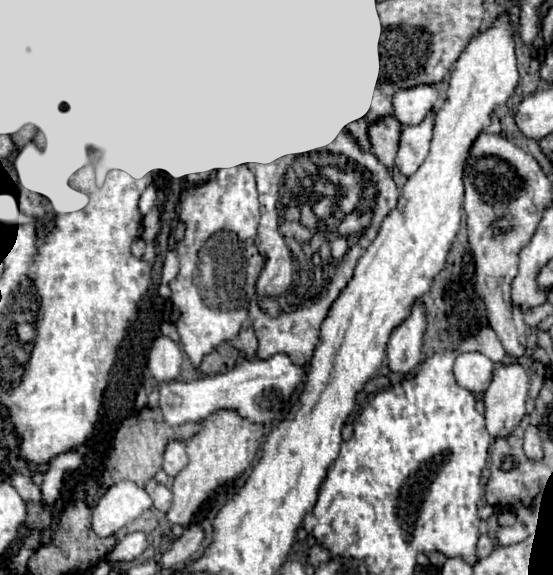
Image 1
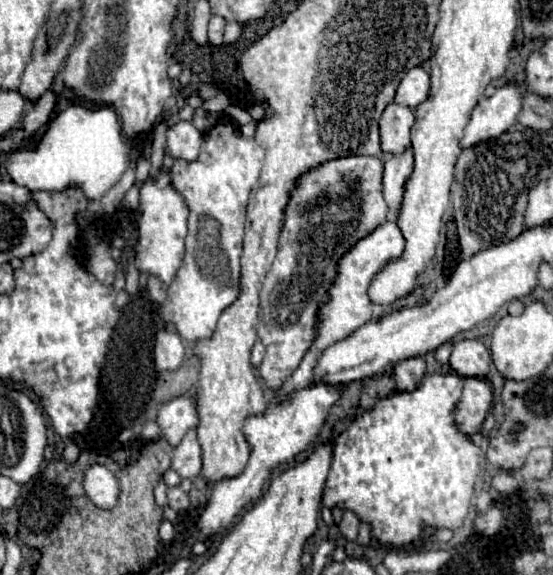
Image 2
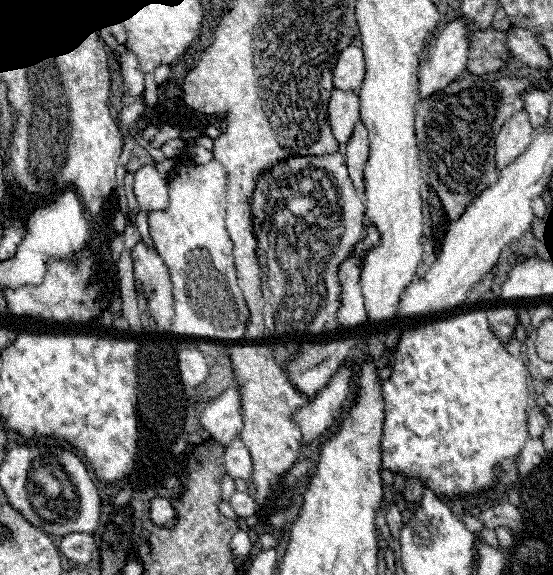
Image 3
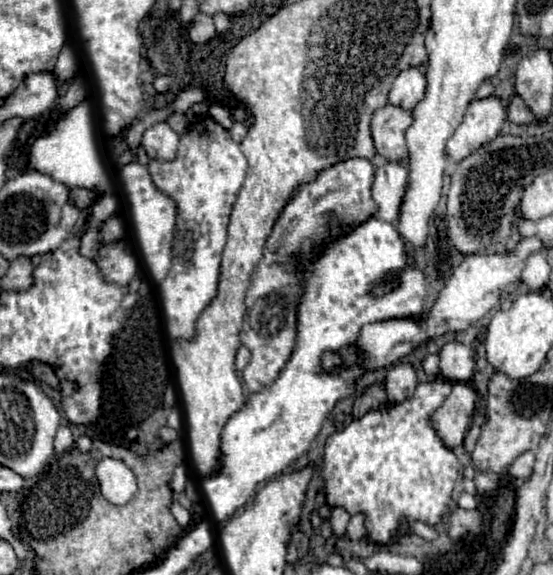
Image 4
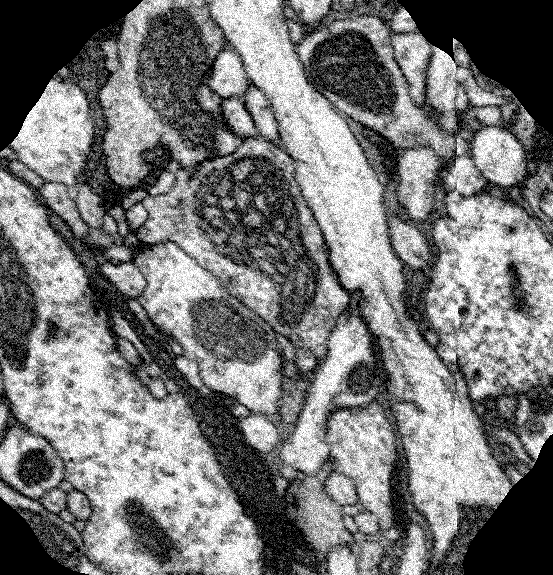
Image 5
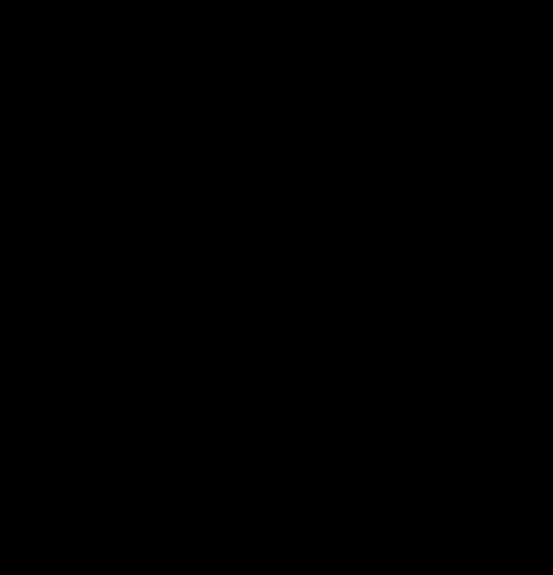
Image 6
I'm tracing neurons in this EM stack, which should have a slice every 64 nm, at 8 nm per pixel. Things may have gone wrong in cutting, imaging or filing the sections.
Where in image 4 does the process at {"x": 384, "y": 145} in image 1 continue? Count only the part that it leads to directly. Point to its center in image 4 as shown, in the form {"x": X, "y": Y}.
{"x": 389, "y": 123}

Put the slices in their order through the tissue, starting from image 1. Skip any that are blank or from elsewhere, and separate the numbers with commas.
1, 5, 3, 2, 4

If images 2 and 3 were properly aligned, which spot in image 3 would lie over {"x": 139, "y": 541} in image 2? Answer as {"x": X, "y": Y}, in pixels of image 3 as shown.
{"x": 214, "y": 555}

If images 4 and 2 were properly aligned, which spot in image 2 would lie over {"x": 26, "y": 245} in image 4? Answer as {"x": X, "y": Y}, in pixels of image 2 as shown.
{"x": 10, "y": 250}

